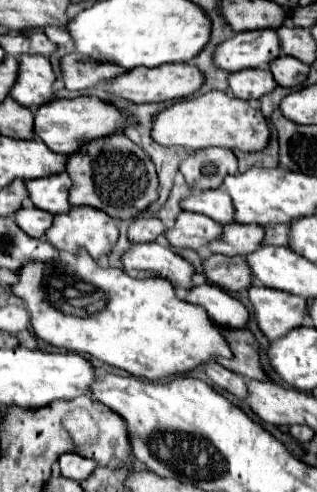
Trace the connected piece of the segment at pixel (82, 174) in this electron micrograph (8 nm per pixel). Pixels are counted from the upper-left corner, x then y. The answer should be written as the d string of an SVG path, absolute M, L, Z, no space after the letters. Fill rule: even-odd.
M111 135L87 143L67 161L67 173L73 181L69 189L71 205L89 205L103 209L113 219L135 219L157 199L157 173L151 159L125 135Z

